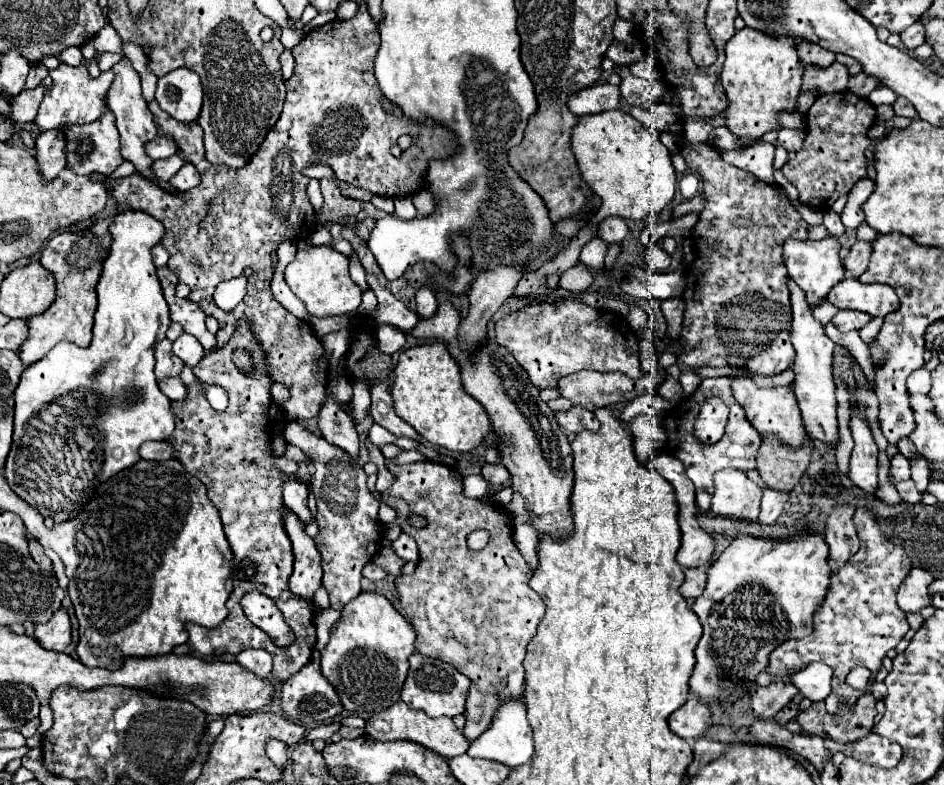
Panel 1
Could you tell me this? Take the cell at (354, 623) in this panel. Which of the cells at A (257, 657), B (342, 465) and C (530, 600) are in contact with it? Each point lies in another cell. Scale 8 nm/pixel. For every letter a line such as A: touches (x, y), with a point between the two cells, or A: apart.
A: apart
B: touches (351, 600)
C: touches (414, 630)

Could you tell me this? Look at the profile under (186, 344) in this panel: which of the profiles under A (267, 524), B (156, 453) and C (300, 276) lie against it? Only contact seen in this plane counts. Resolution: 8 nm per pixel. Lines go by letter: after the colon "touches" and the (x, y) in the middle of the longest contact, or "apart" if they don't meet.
A: touches (199, 361)
B: apart
C: apart

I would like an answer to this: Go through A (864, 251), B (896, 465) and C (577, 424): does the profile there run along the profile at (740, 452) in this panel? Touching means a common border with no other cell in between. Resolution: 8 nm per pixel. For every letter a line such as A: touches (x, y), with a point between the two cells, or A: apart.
A: apart
B: apart
C: apart

